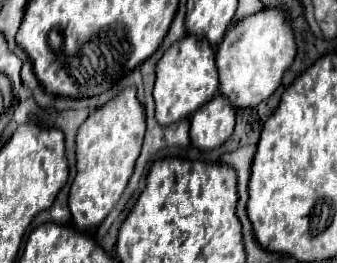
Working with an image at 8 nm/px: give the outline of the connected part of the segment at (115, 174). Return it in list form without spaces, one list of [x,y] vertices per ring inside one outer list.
[[[130,86],[112,100],[108,100],[104,106],[92,112],[80,126],[76,138],[78,174],[70,188],[70,200],[68,200],[72,220],[78,230],[90,232],[98,228],[120,200],[132,176],[134,162],[140,156],[144,130],[146,130],[146,114],[144,106],[136,98],[136,86]]]

